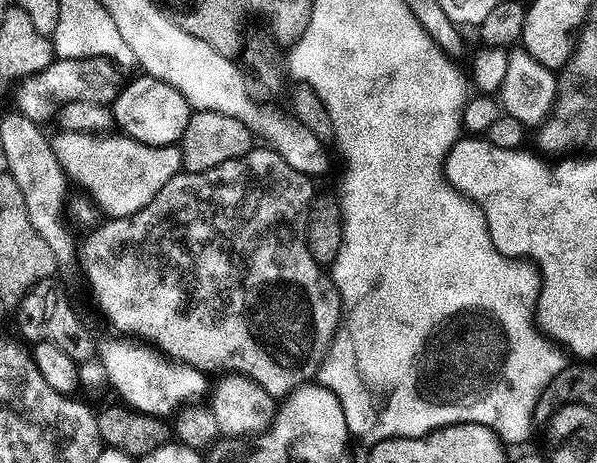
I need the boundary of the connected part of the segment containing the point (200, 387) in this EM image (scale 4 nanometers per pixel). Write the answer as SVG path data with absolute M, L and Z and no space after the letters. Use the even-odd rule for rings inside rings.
M150 353L154 355L102 355L101 356L101 363L104 365L104 369L107 370L107 377L109 386L114 386L116 390L118 390L119 395L123 398L121 399L125 406L133 409L134 411L138 412L141 415L157 415L159 417L167 417L166 415L173 416L175 413L181 412L183 408L187 405L194 405L197 399L202 399L205 397L207 398L208 395L208 383L206 387L206 379L208 379L207 372L198 371L195 367L189 367L186 363L176 363L173 361L167 361L161 354L158 353Z

